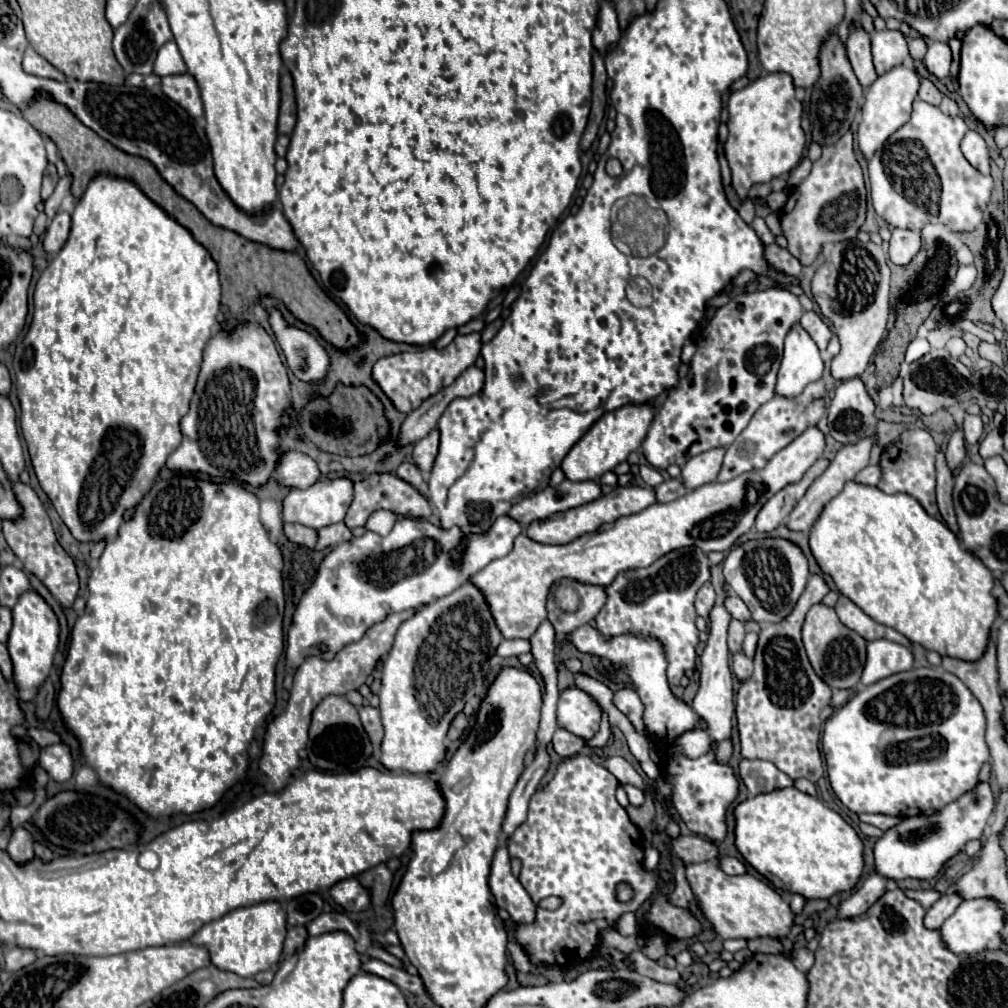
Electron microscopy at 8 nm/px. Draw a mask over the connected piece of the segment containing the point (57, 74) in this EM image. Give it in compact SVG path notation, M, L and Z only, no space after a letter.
M28 46L24 60L22 60L22 68L26 74L32 76L40 76L40 78L52 78L52 80L64 80L64 74L60 70L56 70L48 60L44 60L38 52L34 52L34 48Z

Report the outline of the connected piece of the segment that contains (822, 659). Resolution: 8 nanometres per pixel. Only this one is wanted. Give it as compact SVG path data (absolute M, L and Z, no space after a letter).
M816 604L808 610L804 626L802 626L802 640L808 654L808 660L814 668L814 672L832 688L832 690L850 690L856 688L860 682L862 668L866 664L866 640L844 626L834 608L828 608L824 604Z

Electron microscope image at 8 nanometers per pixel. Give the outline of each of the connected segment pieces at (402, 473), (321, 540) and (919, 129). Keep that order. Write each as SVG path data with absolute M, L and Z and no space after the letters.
M408 462L400 464L400 468L398 468L396 476L398 476L400 480L404 480L404 482L412 484L414 488L418 488L418 486L424 482L424 480L422 480L422 472L418 470L418 466L416 466L416 464L408 464Z
M344 522L336 524L336 526L326 526L318 530L318 540L314 550L326 550L328 546L336 546L340 542L348 542L352 538L350 530L344 526Z
M914 100L910 120L898 128L884 146L868 162L870 176L870 200L876 214L894 228L922 230L926 224L946 224L952 230L974 230L982 222L982 210L986 210L992 194L992 176L980 174L960 152L960 140L968 132L968 122L962 114L946 116L940 108Z

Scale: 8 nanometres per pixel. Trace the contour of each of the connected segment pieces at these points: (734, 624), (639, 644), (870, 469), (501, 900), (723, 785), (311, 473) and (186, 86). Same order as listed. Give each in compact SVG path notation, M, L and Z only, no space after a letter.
M730 620L728 624L728 650L736 652L742 648L742 640L744 640L744 624L740 620Z
M584 624L584 626L576 628L574 632L570 632L566 636L566 640L572 646L576 646L576 650L600 656L600 658L604 658L608 662L620 664L626 670L626 674L634 682L634 690L638 692L640 700L646 706L644 722L646 722L648 730L652 732L652 736L660 744L670 744L684 730L692 730L692 726L700 726L700 718L696 718L694 710L688 704L684 704L682 700L674 698L674 694L670 692L668 680L666 680L666 666L668 666L668 662L664 658L664 650L660 650L660 642L656 642L652 638L636 638L634 634L624 634L620 638L610 638L608 640L596 628L592 628L588 624Z
M866 466L860 474L856 474L856 482L860 484L868 484L868 486L876 486L880 482L880 476L882 476L882 470L880 466Z
M502 842L494 854L494 860L490 866L490 876L488 876L488 886L496 900L496 906L508 910L512 920L518 924L524 924L524 922L530 924L534 920L534 910L539 907L553 910L562 904L562 900L555 896L543 899L538 904L534 904L530 900L524 886L512 874L511 859L508 856L506 842Z
M714 752L704 754L704 758L688 760L688 758L672 758L666 756L664 762L660 764L662 772L672 778L674 784L674 806L680 818L686 822L686 826L698 834L704 836L712 842L720 842L726 836L726 824L724 824L724 814L728 804L736 798L738 794L738 780L732 772L730 766L722 766L714 762Z
M288 446L284 448L284 458L280 458L276 474L280 476L280 484L288 488L310 488L322 478L322 472L310 456Z
M180 74L180 78L162 78L160 80L162 92L180 104L188 114L194 118L202 118L202 100L200 100L200 90L196 86L196 80L190 74Z

